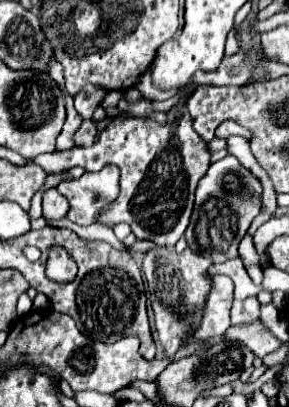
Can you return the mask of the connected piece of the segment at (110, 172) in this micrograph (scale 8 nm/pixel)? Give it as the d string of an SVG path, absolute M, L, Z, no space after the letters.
M107 165L97 173L87 171L79 179L61 183L57 191L67 197L71 205L67 219L77 225L97 223L105 205L111 205L119 195L119 169L115 165Z

